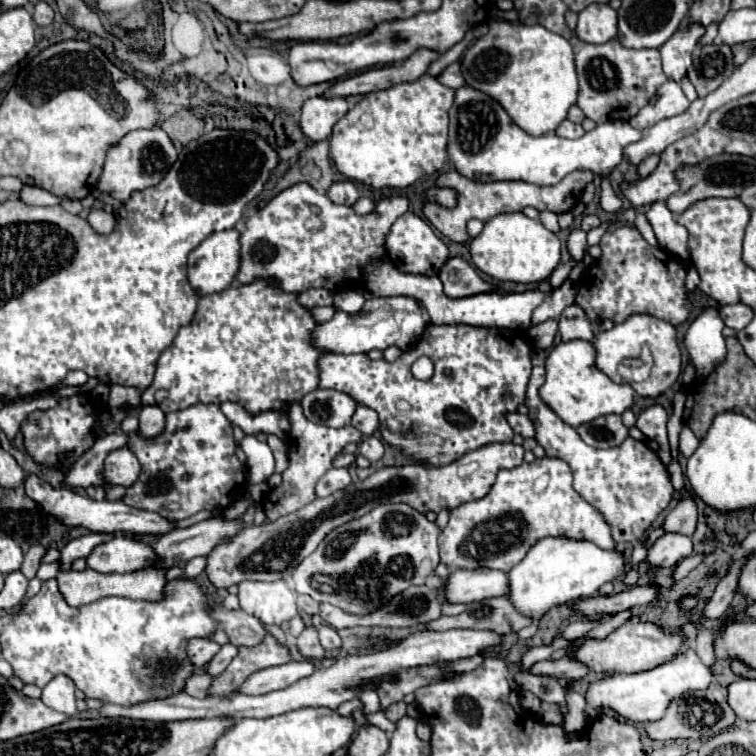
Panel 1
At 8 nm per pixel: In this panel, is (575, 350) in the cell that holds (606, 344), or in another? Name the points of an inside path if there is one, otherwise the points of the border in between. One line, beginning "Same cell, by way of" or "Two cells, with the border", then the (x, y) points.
Two cells, with the border (593, 342), (594, 347), (596, 347), (597, 351), (596, 367), (598, 367), (600, 371), (603, 371), (611, 380), (614, 380), (614, 383), (626, 384)

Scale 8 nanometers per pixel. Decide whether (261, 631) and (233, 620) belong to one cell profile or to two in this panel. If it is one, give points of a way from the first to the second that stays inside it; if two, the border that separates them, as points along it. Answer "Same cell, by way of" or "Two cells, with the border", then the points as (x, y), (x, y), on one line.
Same cell, by way of (254, 625)

